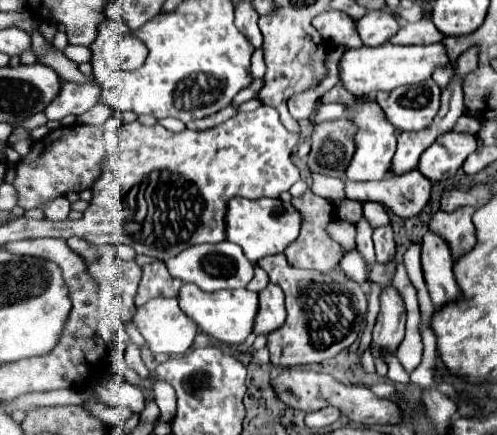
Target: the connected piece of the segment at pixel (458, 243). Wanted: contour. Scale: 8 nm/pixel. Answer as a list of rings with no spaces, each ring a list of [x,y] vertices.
[[[463,207],[453,213],[437,211],[429,221],[429,231],[439,233],[439,237],[443,237],[443,241],[447,241],[453,261],[463,257],[465,251],[473,249],[473,243],[477,241],[475,229],[471,223],[473,211],[475,211],[473,207]]]

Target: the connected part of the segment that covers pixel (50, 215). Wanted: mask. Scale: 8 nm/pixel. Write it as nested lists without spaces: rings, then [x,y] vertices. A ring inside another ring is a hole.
[[[57,197],[55,201],[43,205],[43,211],[45,211],[47,219],[67,219],[71,205],[69,205],[67,197]]]

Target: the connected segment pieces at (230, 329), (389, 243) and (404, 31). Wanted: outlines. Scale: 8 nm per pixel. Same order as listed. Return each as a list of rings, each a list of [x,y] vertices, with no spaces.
[[[183,283],[179,289],[179,307],[181,311],[191,317],[197,327],[223,341],[223,343],[243,343],[253,329],[253,319],[257,313],[257,293],[247,291],[247,289],[225,289],[225,291],[215,291],[215,293],[207,293],[201,291],[197,285],[189,285]]]
[[[391,225],[379,227],[373,231],[373,243],[375,243],[375,255],[379,263],[389,263],[395,255],[395,239]]]
[[[423,17],[417,23],[405,23],[395,37],[391,37],[393,43],[399,45],[431,45],[441,41],[443,35],[439,33],[439,29],[433,25],[433,21],[429,17]]]

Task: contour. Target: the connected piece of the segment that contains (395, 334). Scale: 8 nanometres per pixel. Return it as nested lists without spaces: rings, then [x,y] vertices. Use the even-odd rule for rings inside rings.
[[[385,287],[381,293],[381,309],[373,327],[371,353],[375,359],[383,359],[385,353],[395,353],[405,337],[405,305],[393,287]]]

